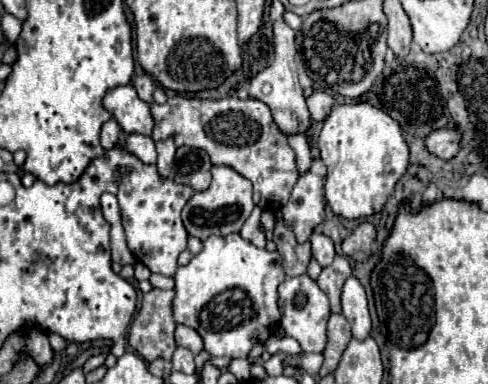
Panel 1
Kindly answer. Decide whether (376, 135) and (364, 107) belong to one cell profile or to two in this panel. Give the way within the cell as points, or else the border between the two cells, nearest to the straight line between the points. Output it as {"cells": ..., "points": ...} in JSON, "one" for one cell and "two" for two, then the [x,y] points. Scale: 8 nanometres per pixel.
{"cells":"one","points":[[379,122]]}

